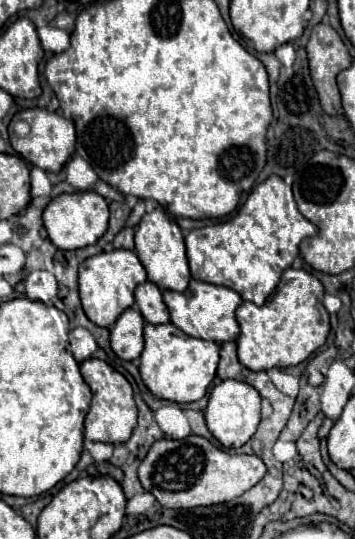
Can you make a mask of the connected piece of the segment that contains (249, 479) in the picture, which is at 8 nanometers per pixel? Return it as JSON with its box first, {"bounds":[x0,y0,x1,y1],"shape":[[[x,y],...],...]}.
{"bounds":[139,435,265,509],"shape":[[[189,435],[181,441],[159,439],[151,445],[151,451],[139,465],[143,489],[153,493],[167,509],[193,509],[227,503],[257,485],[265,471],[265,463],[257,455],[229,455],[199,435]]]}

